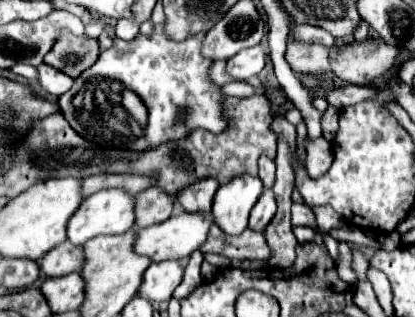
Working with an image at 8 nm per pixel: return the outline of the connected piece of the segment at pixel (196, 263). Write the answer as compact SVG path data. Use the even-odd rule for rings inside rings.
M199 250L193 252L191 258L189 258L189 264L187 264L187 268L185 268L183 282L181 282L181 286L175 290L173 298L185 298L187 294L191 294L191 290L193 290L195 286L201 284L201 276L199 276L199 266L201 266L201 262L203 262L203 254L201 254Z

